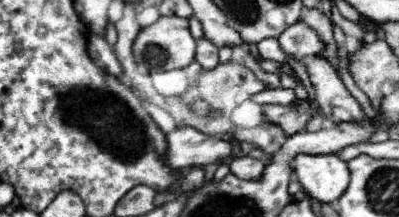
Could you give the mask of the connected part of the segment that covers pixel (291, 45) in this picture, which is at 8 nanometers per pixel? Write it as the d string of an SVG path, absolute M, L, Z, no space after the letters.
M298 22L290 28L286 28L280 34L278 42L280 42L280 48L296 60L312 58L312 56L316 56L318 52L322 52L326 48L322 38L304 22Z

